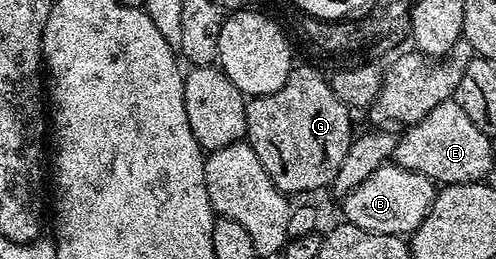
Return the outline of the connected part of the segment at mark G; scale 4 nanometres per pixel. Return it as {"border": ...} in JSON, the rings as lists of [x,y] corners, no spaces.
{"border":[[[310,64],[291,67],[288,78],[280,90],[271,96],[256,96],[246,100],[246,135],[245,143],[256,150],[260,166],[272,178],[274,185],[287,194],[293,192],[314,192],[322,183],[334,179],[340,170],[344,156],[348,154],[350,144],[356,137],[354,124],[350,121],[352,110],[332,90],[330,80],[322,77]]]}

